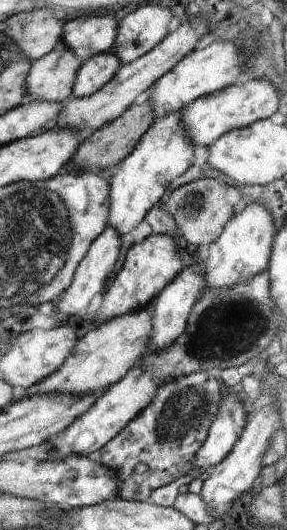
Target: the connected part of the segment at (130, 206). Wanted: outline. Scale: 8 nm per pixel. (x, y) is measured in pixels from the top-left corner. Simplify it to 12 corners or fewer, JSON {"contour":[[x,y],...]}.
{"contour":[[181,110],[110,168],[107,226],[124,235],[194,164]]}

